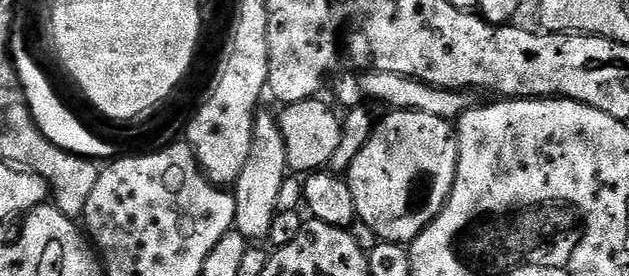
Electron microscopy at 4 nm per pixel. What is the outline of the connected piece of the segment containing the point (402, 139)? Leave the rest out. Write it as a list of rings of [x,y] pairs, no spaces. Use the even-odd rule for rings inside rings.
[[[413,109],[392,111],[373,131],[368,142],[356,153],[346,180],[354,195],[356,216],[374,231],[380,241],[392,241],[407,246],[441,211],[454,187],[458,171],[458,139],[453,122],[443,121],[438,115],[426,115]]]

